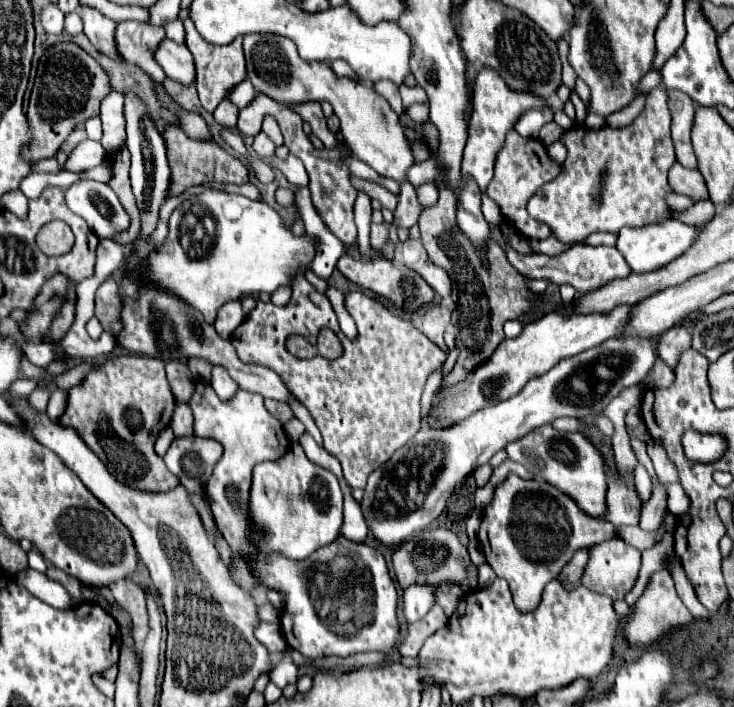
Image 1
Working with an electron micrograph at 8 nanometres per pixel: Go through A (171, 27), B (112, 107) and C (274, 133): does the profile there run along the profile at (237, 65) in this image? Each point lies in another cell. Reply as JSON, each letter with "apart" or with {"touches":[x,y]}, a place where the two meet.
{"A":{"touches":[184,31]},"B":"apart","C":"apart"}

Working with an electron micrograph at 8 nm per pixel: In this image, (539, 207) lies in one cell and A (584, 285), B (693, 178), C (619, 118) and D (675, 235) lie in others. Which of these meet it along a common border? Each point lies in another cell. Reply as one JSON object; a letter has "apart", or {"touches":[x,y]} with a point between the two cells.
{"A":{"touches":[576,244]},"B":{"touches":[667,177]},"C":{"touches":[633,119]},"D":{"touches":[644,224]}}

